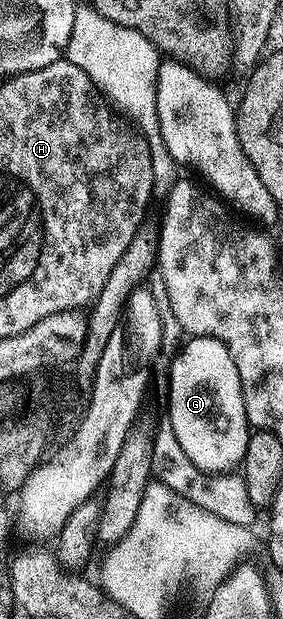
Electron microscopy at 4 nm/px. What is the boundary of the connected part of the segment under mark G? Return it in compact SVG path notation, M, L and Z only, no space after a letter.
M190 338L187 346L174 358L174 363L168 366L170 393L170 412L168 418L172 429L185 455L199 469L207 474L230 472L241 463L246 455L248 440L252 436L252 427L246 418L244 396L240 384L240 372L236 372L236 364L228 352L228 348L215 338Z

